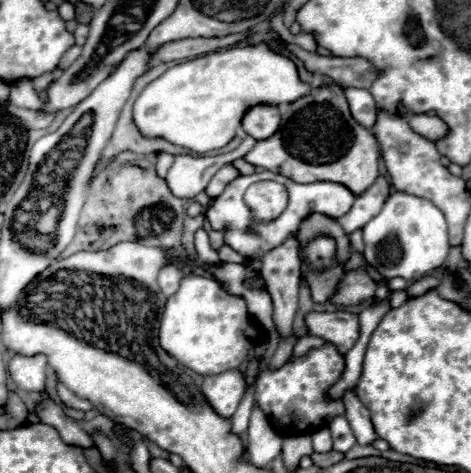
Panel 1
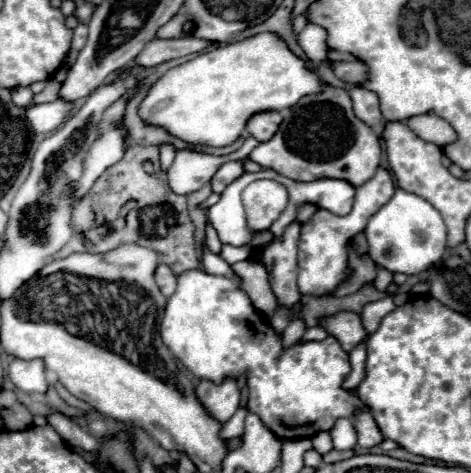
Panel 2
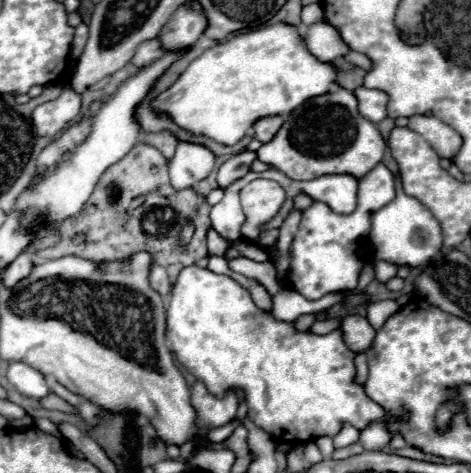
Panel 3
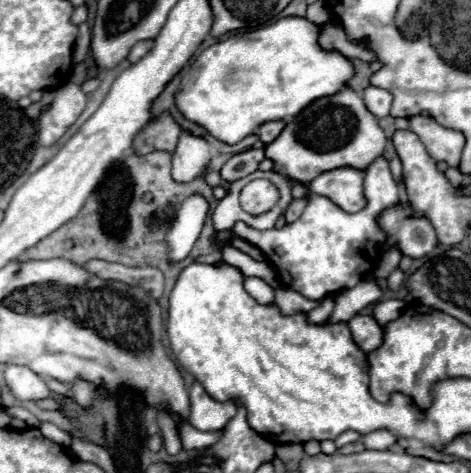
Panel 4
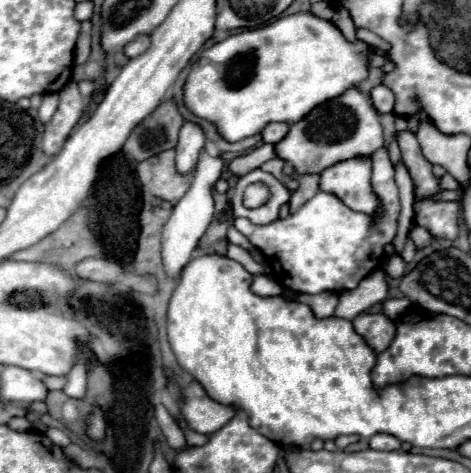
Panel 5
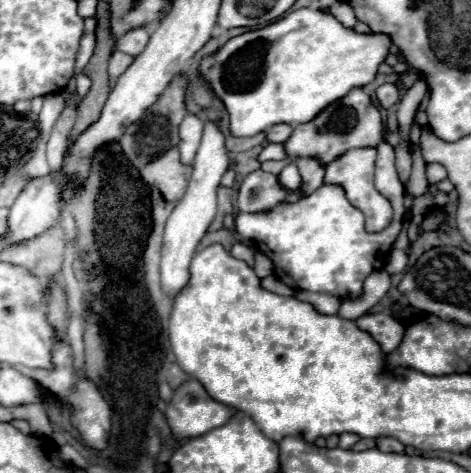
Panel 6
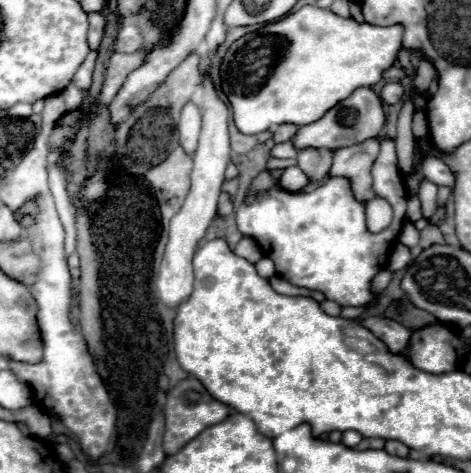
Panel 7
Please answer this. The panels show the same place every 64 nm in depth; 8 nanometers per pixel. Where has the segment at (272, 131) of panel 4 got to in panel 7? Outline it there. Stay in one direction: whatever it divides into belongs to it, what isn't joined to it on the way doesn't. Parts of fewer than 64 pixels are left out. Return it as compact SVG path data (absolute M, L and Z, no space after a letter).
M282 124L274 130L274 142L288 142L288 140L294 140L298 132L298 126L294 124Z

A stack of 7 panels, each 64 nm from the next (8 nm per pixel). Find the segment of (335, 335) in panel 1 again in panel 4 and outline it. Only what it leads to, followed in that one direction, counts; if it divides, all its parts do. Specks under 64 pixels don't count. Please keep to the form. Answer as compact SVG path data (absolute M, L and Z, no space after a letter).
M358 314L348 322L348 326L350 326L354 340L364 352L374 352L376 348L380 348L382 338L384 338L384 328L378 324L374 316Z

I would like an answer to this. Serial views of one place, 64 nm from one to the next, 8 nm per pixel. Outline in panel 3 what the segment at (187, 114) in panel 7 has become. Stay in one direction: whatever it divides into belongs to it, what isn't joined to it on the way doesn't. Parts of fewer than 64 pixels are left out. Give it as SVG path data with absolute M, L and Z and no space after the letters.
M180 142L174 158L170 160L170 182L176 190L196 186L210 174L214 166L214 154L202 144Z

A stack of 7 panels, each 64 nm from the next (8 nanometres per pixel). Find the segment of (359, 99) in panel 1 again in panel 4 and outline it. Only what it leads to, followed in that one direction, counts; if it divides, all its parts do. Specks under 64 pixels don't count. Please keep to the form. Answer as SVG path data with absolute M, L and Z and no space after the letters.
M370 86L364 90L364 102L376 118L384 118L384 116L388 116L390 106L392 106L392 94L384 88Z

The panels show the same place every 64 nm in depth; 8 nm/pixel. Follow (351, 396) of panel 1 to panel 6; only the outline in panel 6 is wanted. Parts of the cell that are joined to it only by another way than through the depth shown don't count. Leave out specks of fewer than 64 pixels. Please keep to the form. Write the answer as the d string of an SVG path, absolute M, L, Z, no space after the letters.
M378 438L378 448L382 452L398 452L398 454L402 454L406 446L396 438Z

